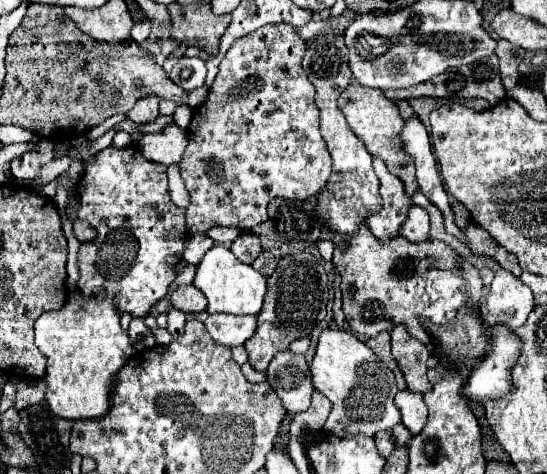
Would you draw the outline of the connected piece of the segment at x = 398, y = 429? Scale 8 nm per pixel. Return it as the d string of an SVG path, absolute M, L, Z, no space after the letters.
M397 424L397 426L391 430L391 438L393 438L393 444L407 446L409 440L411 440L411 432L409 432L403 424Z

